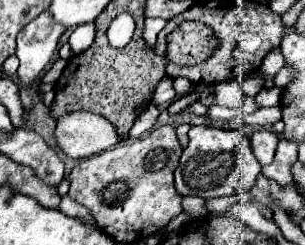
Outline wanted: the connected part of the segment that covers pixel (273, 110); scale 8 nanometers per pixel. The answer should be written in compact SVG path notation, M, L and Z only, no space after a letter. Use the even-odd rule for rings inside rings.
M266 107L266 109L258 109L258 111L250 113L250 115L240 115L240 117L248 125L264 127L264 125L272 125L272 123L280 121L280 107Z

